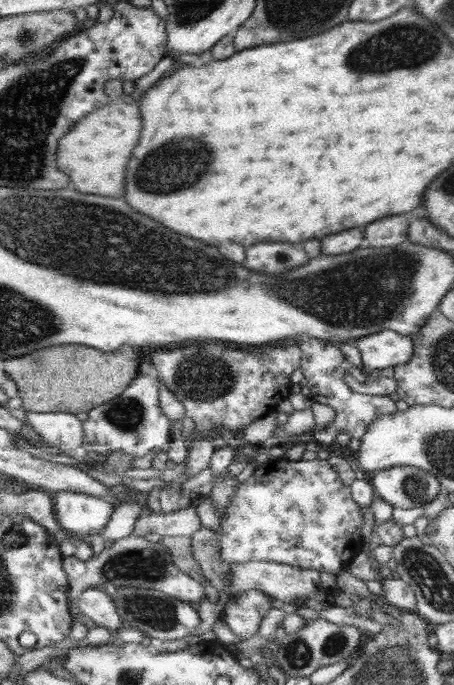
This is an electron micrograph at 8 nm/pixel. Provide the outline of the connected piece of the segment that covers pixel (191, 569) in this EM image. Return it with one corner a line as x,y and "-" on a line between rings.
161,536
160,542
171,551
173,561
179,569
183,570
195,580
205,584
205,576
201,565
194,557
192,549
192,537
190,536

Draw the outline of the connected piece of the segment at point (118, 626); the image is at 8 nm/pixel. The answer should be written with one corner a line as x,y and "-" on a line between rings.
87,588
78,601
79,611
96,625
118,632
125,627
114,599
103,588

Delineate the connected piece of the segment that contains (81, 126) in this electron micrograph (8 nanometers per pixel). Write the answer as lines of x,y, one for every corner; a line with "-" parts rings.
111,100
100,110
79,121
62,138
59,142
59,167
71,176
72,186
82,193
124,198
127,192
127,168
142,136
143,116
137,102

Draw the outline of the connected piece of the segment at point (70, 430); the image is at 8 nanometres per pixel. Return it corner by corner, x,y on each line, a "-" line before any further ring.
25,409
25,418
48,449
71,450
83,447
85,427
83,420
70,412
31,412

